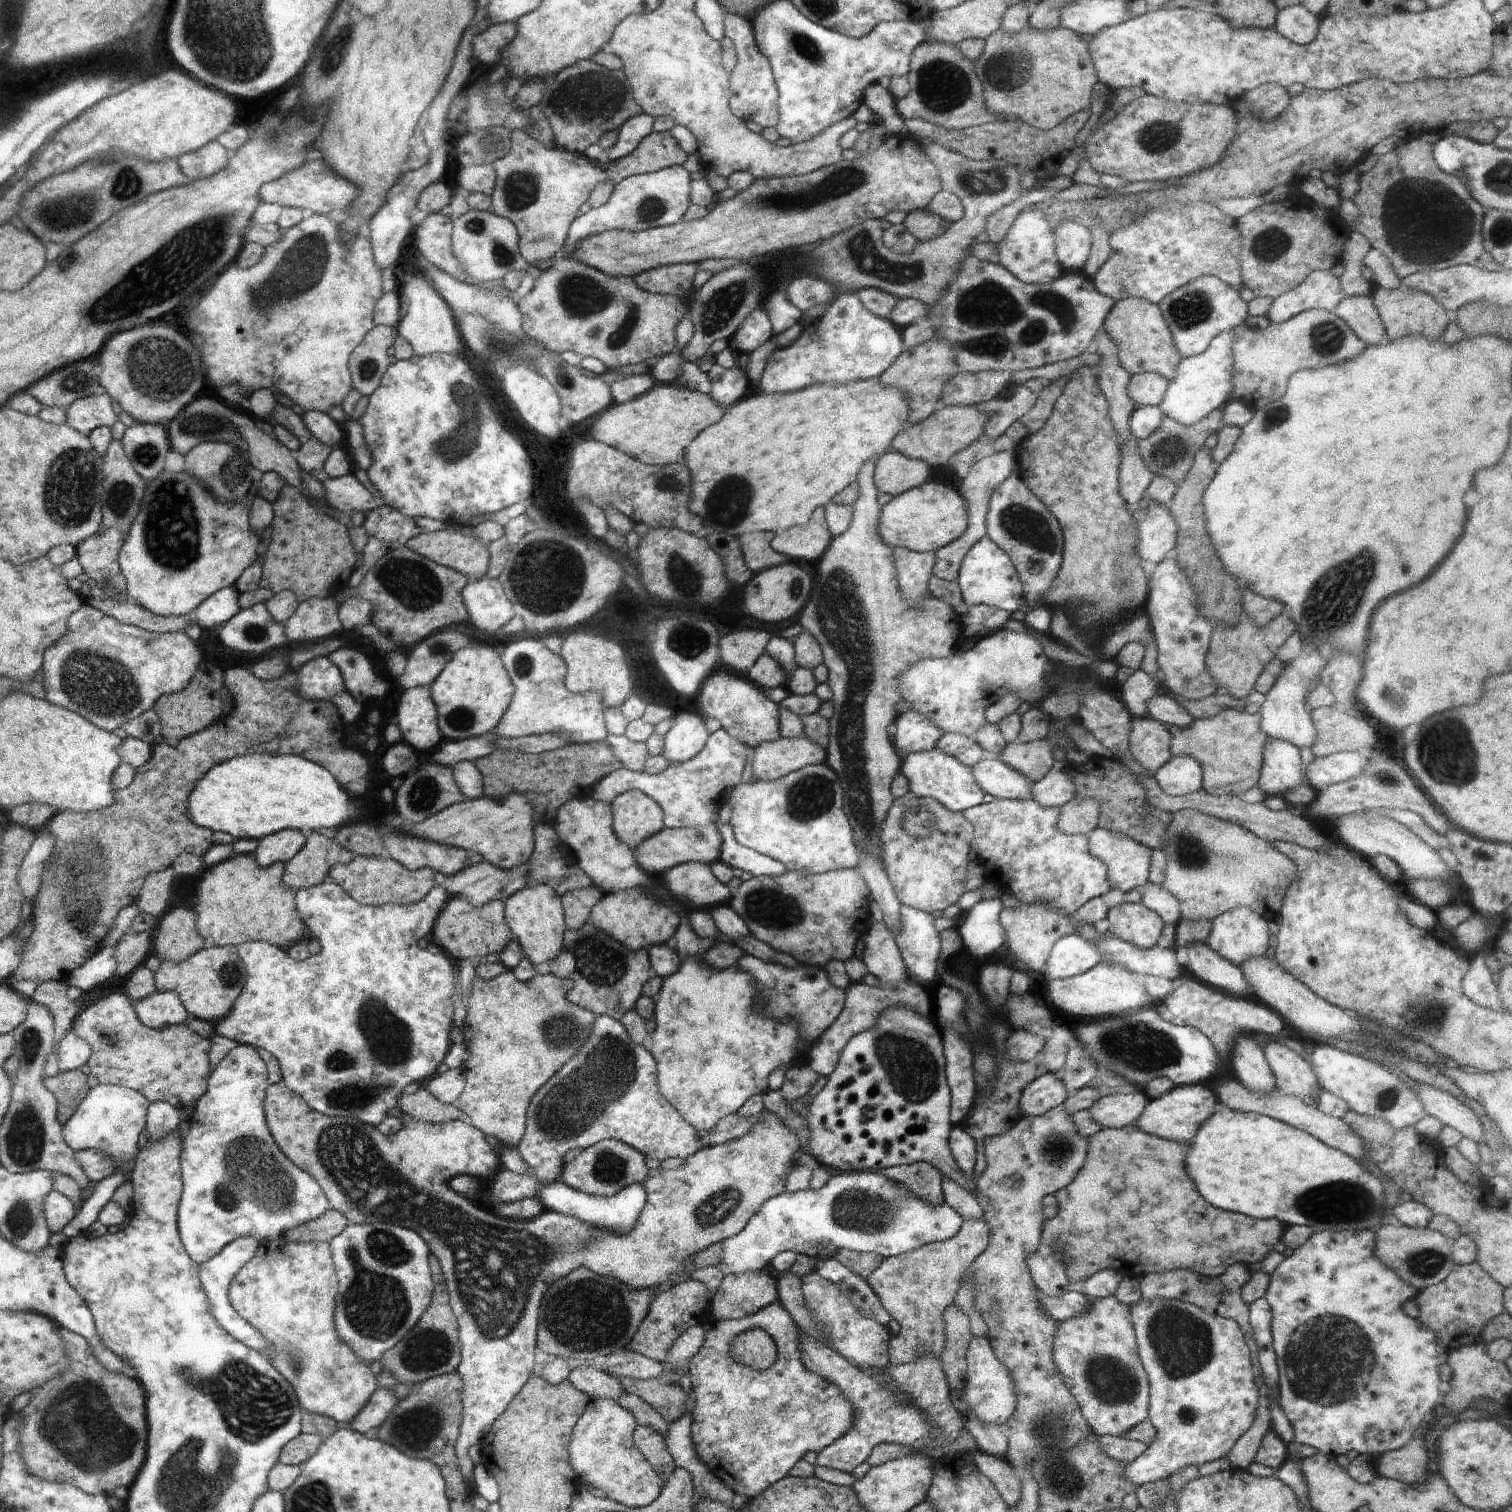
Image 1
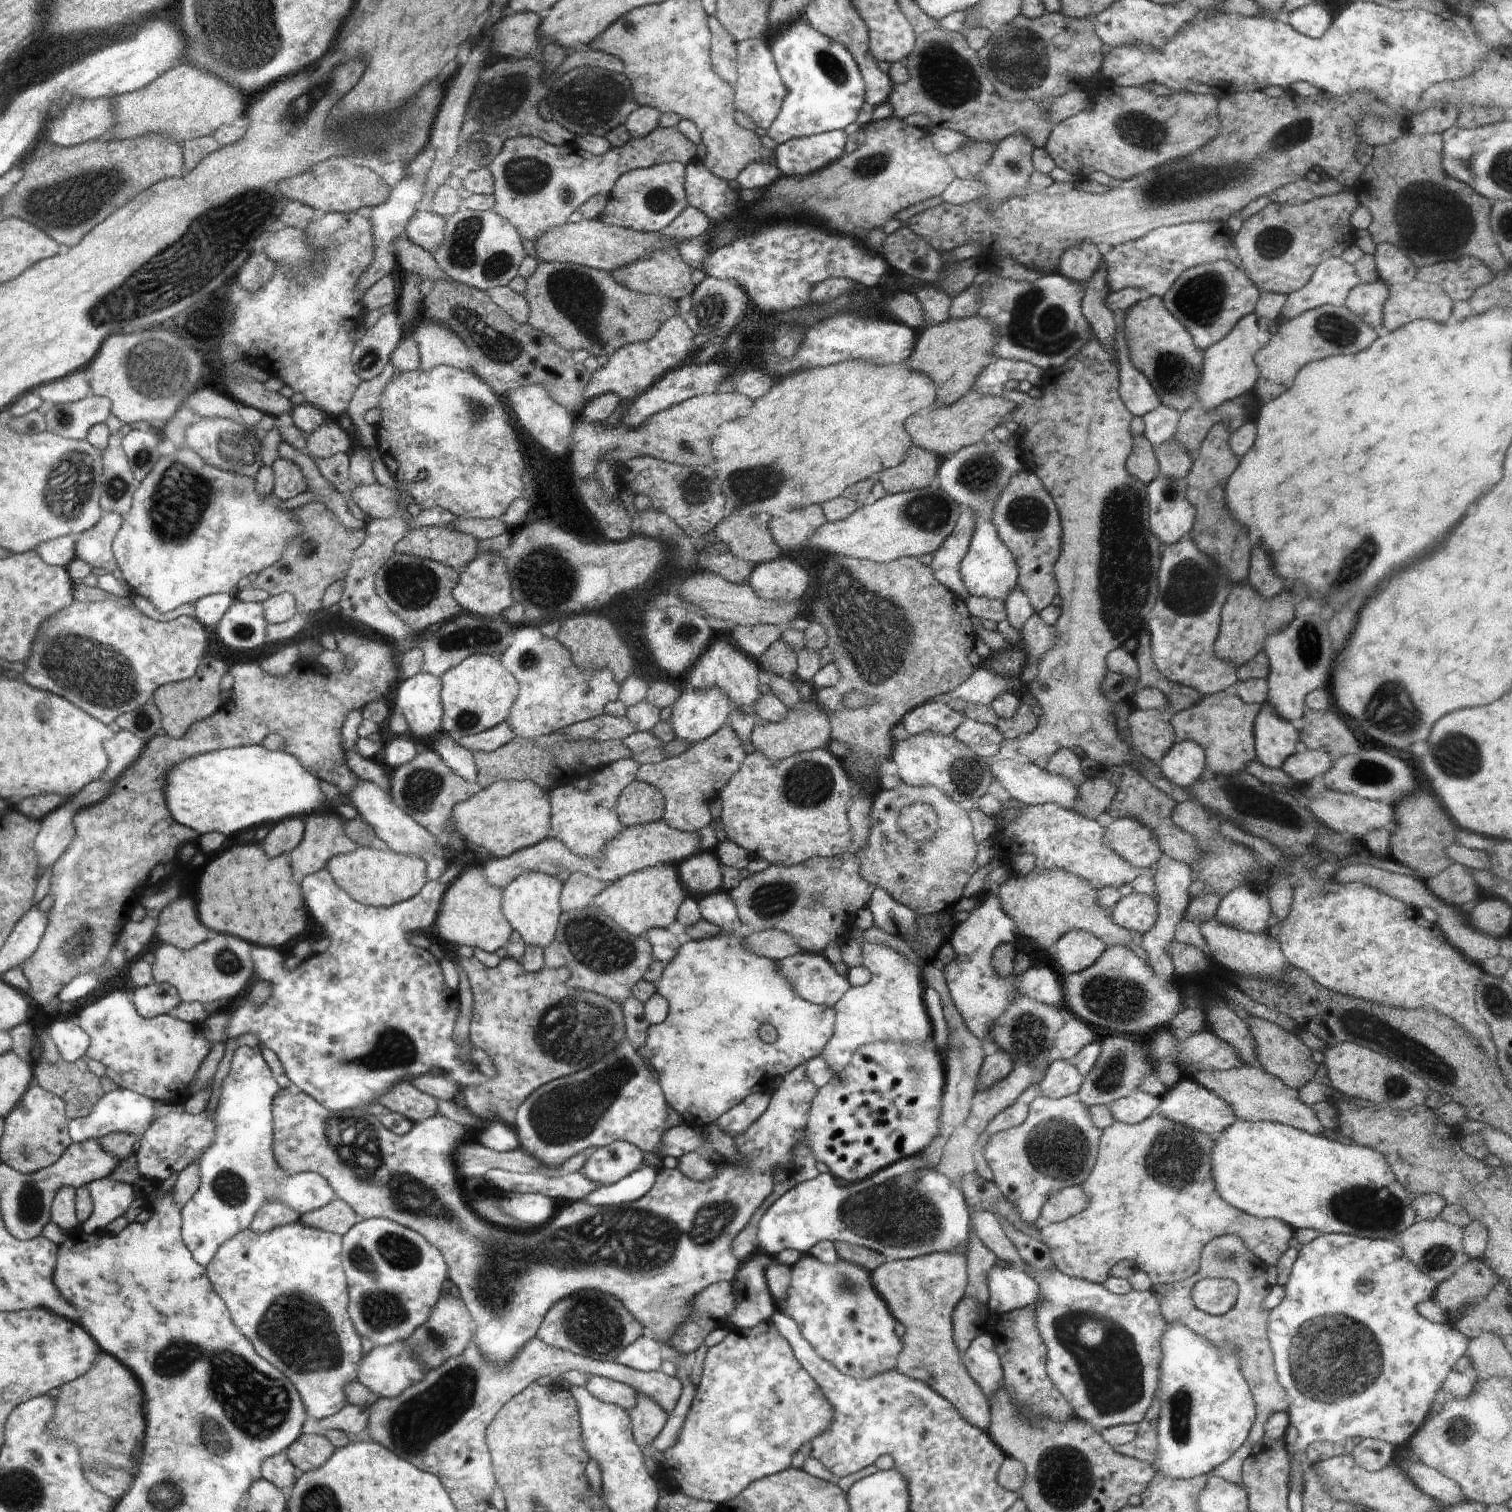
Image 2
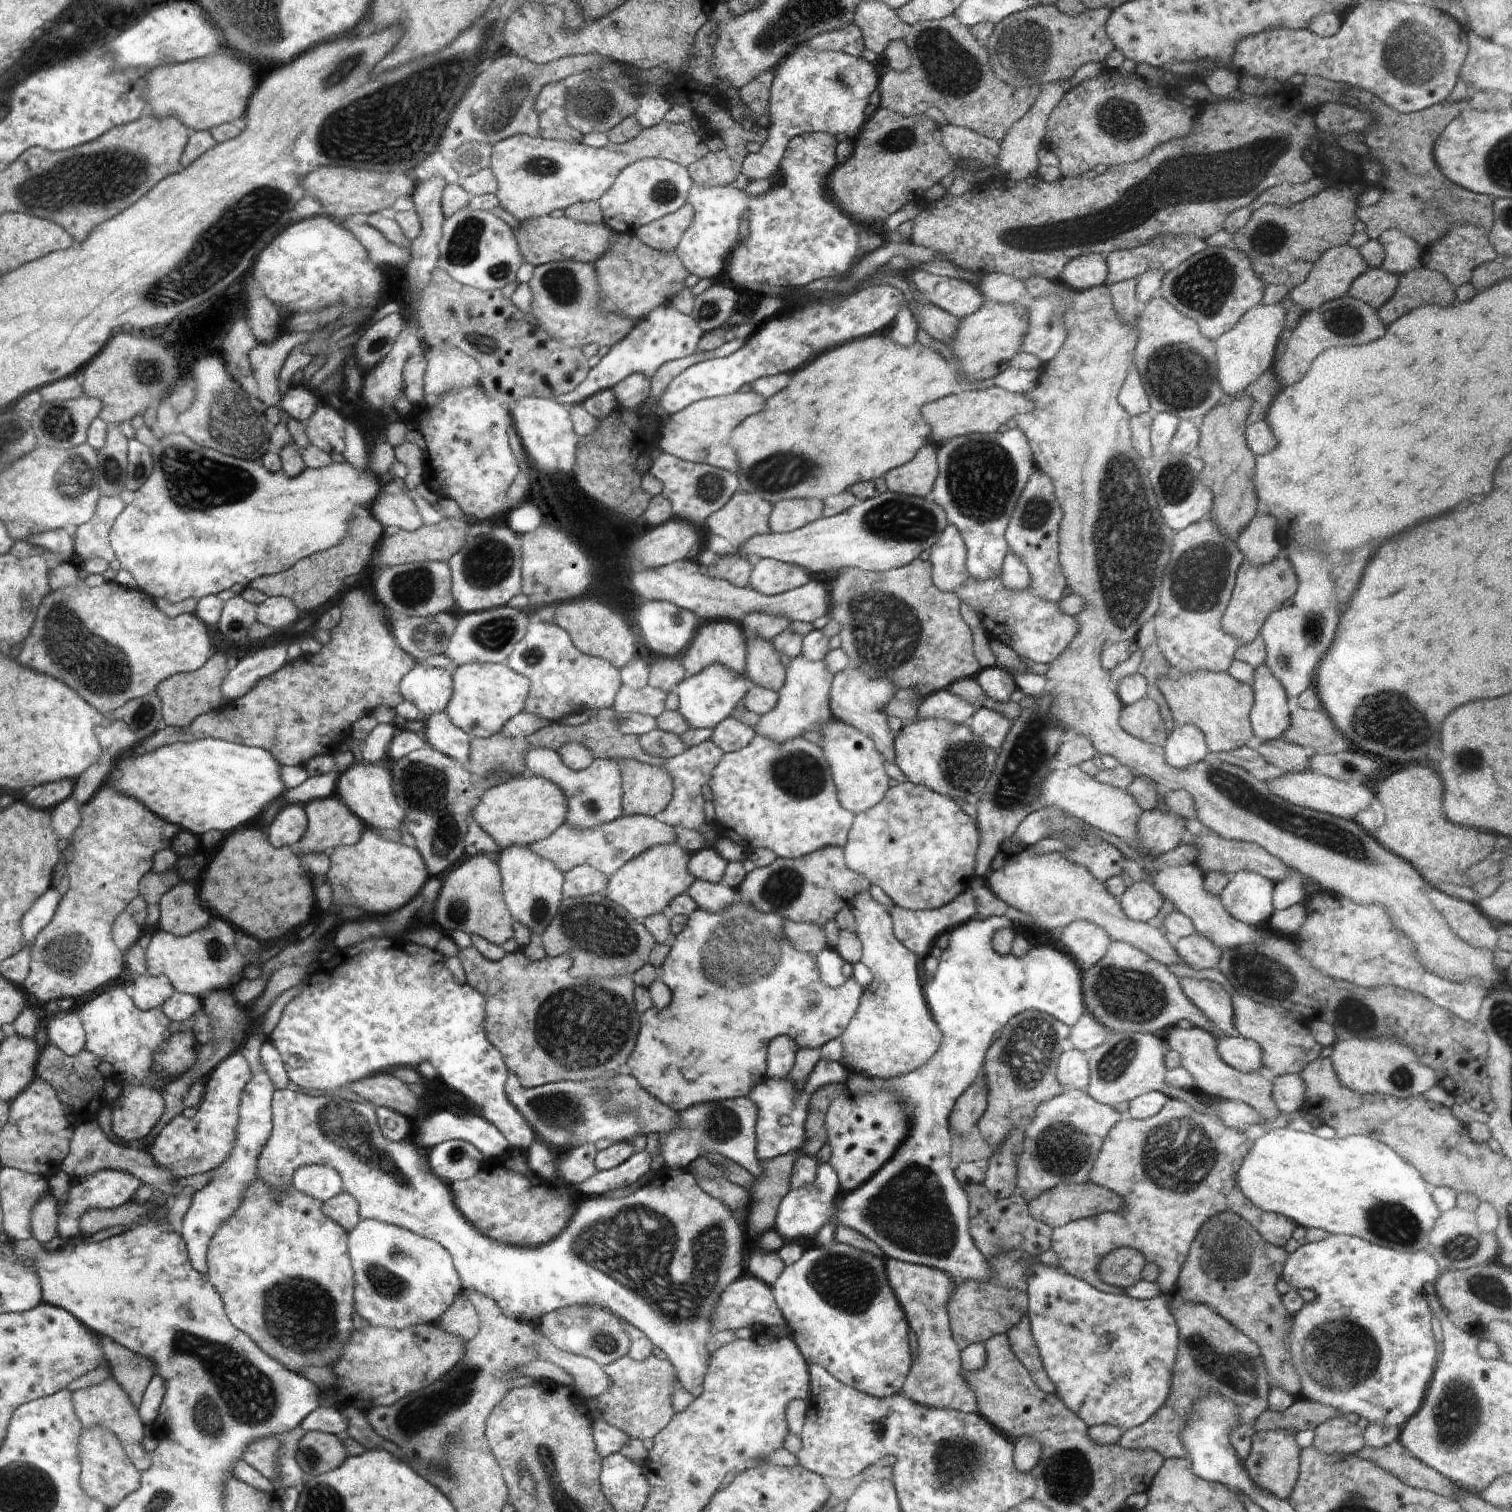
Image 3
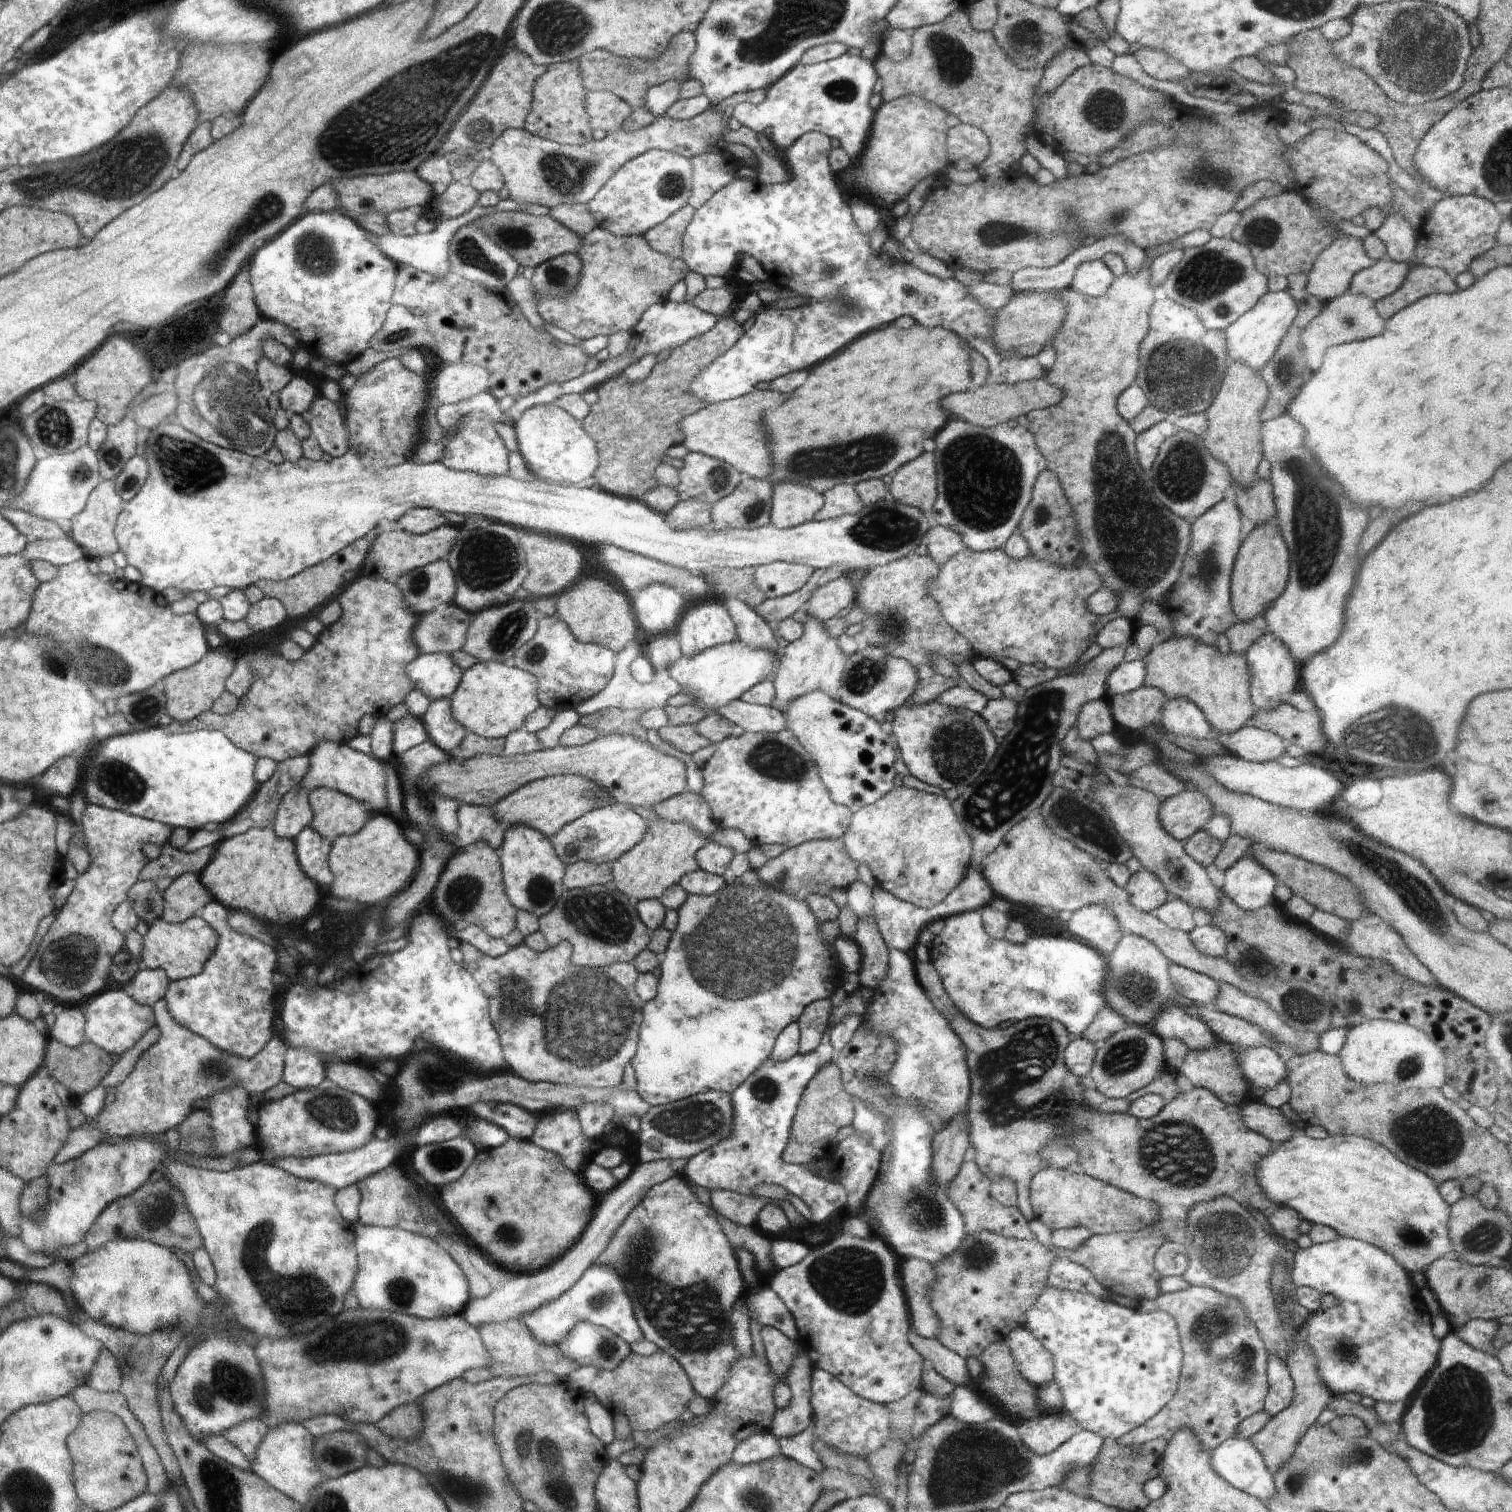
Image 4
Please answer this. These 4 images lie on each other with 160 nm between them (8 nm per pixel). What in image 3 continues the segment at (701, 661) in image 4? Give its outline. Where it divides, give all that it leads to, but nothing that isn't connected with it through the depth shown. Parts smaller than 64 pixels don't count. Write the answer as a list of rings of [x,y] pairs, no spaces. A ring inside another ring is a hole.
[[[714,663],[696,674],[687,675],[687,678],[674,686],[672,691],[678,695],[678,712],[689,722],[689,726],[693,729],[707,729],[714,728],[725,718],[732,716],[750,686],[752,682],[745,674],[737,673],[723,664]]]

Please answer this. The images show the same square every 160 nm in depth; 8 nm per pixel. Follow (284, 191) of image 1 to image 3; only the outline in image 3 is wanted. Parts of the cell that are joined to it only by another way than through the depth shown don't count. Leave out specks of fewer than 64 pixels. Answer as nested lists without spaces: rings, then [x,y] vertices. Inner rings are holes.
[[[324,168],[314,170],[310,178],[302,180],[307,194],[319,200],[331,218],[337,221],[364,213],[391,213],[391,208],[398,198],[410,198],[417,190],[417,184],[404,174],[368,172],[368,170],[350,170],[350,168]]]

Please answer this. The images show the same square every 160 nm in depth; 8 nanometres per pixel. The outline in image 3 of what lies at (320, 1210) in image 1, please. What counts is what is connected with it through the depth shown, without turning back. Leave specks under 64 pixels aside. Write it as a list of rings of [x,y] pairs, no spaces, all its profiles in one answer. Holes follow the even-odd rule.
[[[248,1034],[247,1040],[234,1051],[248,1061],[251,1070],[250,1082],[246,1084],[241,1094],[235,1146],[232,1154],[215,1169],[220,1174],[214,1177],[205,1188],[192,1192],[191,1205],[185,1212],[181,1224],[180,1233],[188,1247],[190,1262],[202,1274],[209,1272],[208,1250],[214,1234],[220,1230],[222,1222],[232,1217],[233,1212],[237,1211],[245,1190],[258,1177],[257,1158],[271,1133],[271,1100],[276,1087],[262,1068],[260,1061],[262,1045],[256,1034]],[[323,1164],[300,1166],[294,1171],[291,1181],[296,1190],[322,1202],[345,1191],[341,1174],[334,1167]]]

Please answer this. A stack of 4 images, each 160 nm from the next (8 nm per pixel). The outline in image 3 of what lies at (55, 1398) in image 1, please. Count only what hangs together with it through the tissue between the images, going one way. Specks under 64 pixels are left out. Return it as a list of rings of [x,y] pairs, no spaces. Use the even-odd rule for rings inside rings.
[[[112,1376],[99,1385],[73,1391],[72,1394],[75,1411],[84,1427],[104,1425],[117,1434],[117,1437],[125,1446],[125,1450],[132,1461],[135,1459],[136,1464],[144,1464],[144,1466],[137,1467],[138,1470],[144,1468],[144,1471],[147,1471],[151,1467],[153,1462],[151,1454],[148,1454],[148,1452],[142,1448],[144,1426],[142,1426],[142,1422],[140,1422],[141,1416],[138,1416],[139,1412],[132,1405],[127,1394],[122,1390],[120,1385],[116,1383]]]

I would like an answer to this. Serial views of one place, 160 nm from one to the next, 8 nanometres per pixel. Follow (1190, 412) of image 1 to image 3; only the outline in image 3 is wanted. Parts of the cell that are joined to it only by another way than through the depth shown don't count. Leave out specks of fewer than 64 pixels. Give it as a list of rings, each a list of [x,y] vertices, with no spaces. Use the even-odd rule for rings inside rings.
[[[1282,302],[1274,304],[1258,303],[1246,311],[1238,324],[1221,334],[1216,342],[1217,369],[1219,381],[1226,395],[1244,391],[1254,380],[1258,380],[1268,369],[1272,368],[1275,346],[1280,332],[1286,327],[1286,309]]]

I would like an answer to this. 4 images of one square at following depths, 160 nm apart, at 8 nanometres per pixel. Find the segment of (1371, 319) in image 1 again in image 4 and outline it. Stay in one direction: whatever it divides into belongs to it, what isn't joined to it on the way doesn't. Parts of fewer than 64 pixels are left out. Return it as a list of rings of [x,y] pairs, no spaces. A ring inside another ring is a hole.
[[[1380,260],[1373,266],[1360,270],[1351,281],[1349,292],[1370,298],[1376,302],[1396,292],[1413,264]]]

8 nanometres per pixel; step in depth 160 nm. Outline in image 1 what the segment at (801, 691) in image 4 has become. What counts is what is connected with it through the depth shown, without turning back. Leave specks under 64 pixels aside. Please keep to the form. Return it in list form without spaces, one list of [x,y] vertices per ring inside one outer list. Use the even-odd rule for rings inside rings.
[[[805,733],[761,742],[755,746],[755,753],[753,776],[762,780],[777,779],[803,766],[824,763],[827,759],[827,750]]]

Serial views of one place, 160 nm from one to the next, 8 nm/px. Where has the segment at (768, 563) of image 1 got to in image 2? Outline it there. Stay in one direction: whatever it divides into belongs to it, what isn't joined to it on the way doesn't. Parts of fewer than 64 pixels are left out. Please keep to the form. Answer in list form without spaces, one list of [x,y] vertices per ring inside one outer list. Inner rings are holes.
[[[724,517],[719,525],[715,526],[716,536],[728,545],[733,555],[736,555],[740,560],[754,563],[755,565],[763,562],[770,562],[775,558],[784,555],[782,548],[779,547],[770,534],[769,524],[770,518],[749,518],[748,520],[740,517]]]

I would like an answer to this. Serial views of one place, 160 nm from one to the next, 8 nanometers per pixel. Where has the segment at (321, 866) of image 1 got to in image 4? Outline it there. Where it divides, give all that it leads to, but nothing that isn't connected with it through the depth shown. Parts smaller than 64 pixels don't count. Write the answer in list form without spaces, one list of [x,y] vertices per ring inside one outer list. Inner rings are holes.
[[[324,787],[309,792],[309,803],[313,808],[310,828],[331,843],[336,838],[358,833],[374,816],[364,802]]]

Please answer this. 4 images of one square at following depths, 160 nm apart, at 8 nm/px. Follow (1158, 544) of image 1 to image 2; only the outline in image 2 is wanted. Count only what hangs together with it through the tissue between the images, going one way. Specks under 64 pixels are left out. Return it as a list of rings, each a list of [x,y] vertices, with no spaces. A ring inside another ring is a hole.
[[[1159,472],[1147,484],[1150,530],[1167,546],[1188,536],[1195,523],[1195,506],[1187,499],[1187,476],[1179,479]]]

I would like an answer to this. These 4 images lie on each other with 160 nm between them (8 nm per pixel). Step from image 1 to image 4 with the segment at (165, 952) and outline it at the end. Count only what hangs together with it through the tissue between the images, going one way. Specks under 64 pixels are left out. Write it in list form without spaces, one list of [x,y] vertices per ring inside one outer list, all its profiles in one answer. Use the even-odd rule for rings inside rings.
[[[182,874],[163,892],[161,919],[170,924],[180,924],[200,913],[212,902],[210,892],[200,884],[196,874]]]

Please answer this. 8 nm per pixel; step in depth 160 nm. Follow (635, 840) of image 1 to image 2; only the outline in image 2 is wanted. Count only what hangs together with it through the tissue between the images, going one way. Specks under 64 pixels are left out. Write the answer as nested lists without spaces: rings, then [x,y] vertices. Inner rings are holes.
[[[632,781],[617,800],[618,818],[624,827],[659,821],[665,814],[665,797],[658,787]]]

